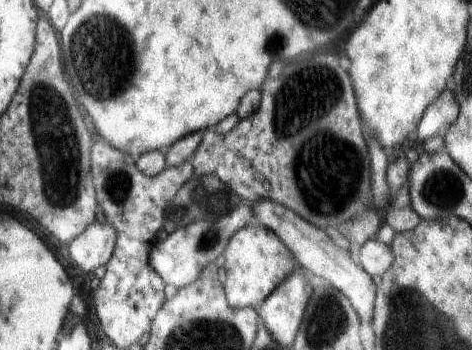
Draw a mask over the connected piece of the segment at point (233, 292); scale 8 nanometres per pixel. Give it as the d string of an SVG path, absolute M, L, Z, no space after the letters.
M257 223L246 225L236 232L228 241L223 256L226 258L221 271L225 279L225 297L227 303L237 309L250 307L257 310L267 296L301 266L293 252L272 230Z

